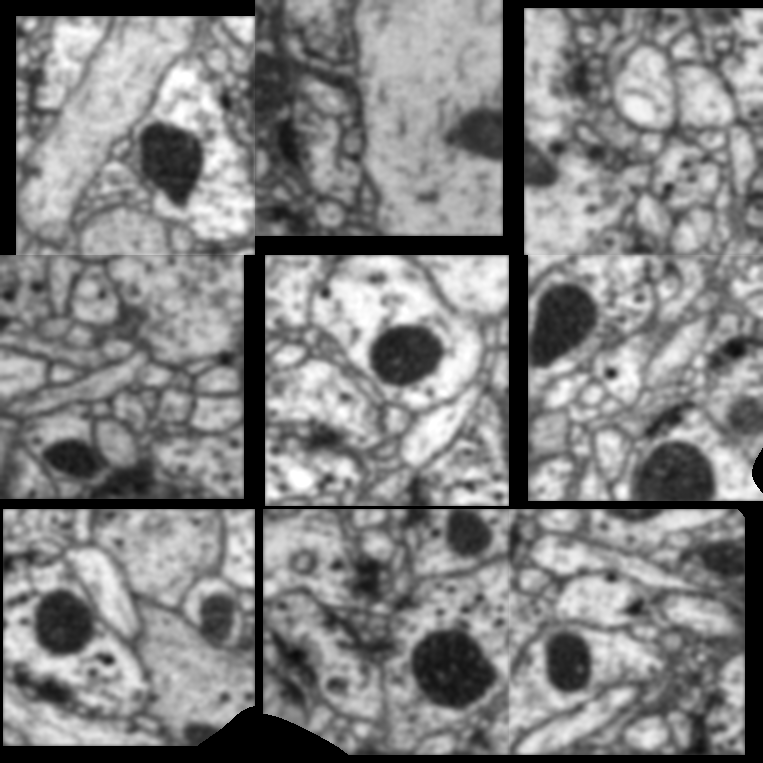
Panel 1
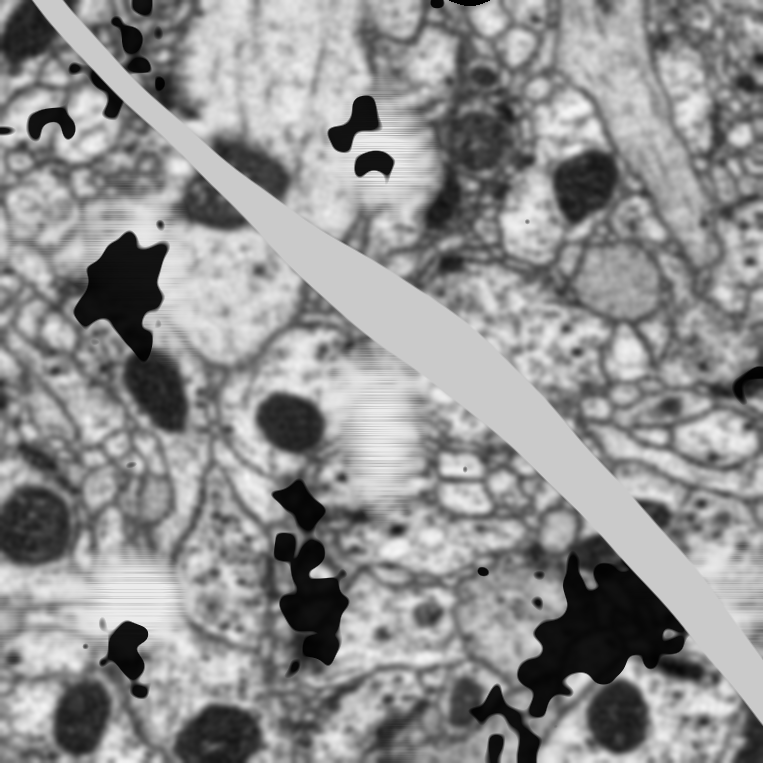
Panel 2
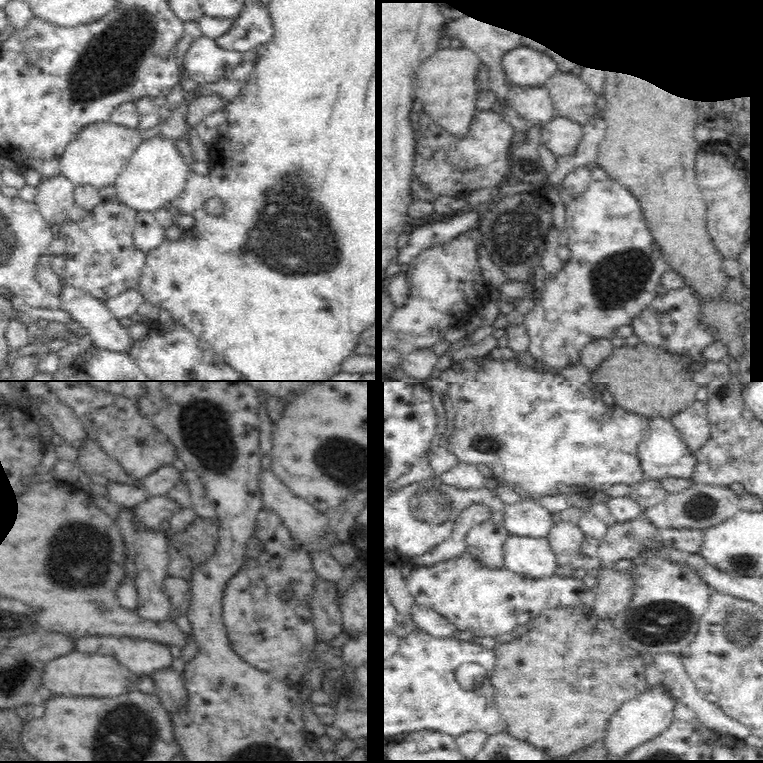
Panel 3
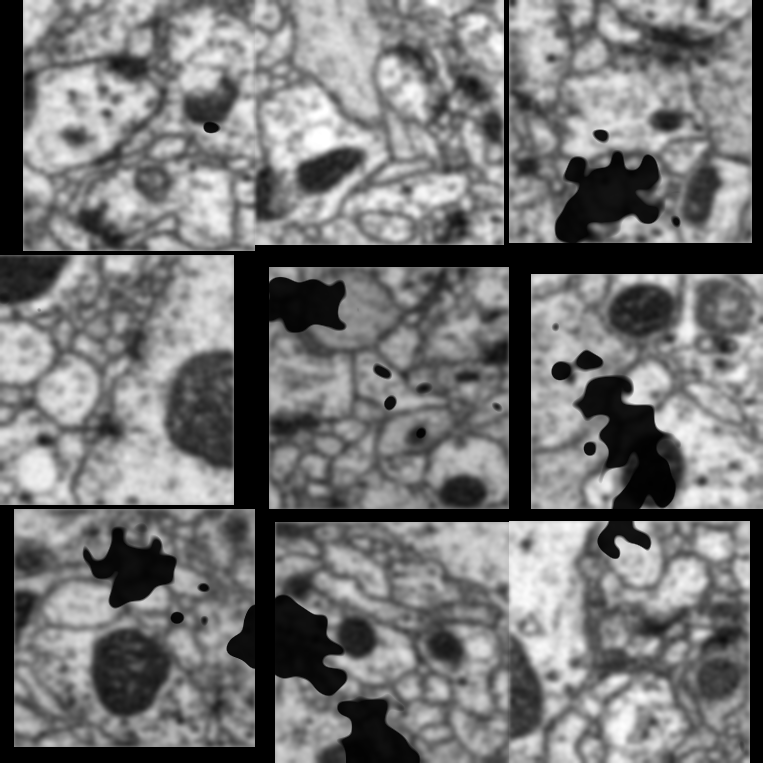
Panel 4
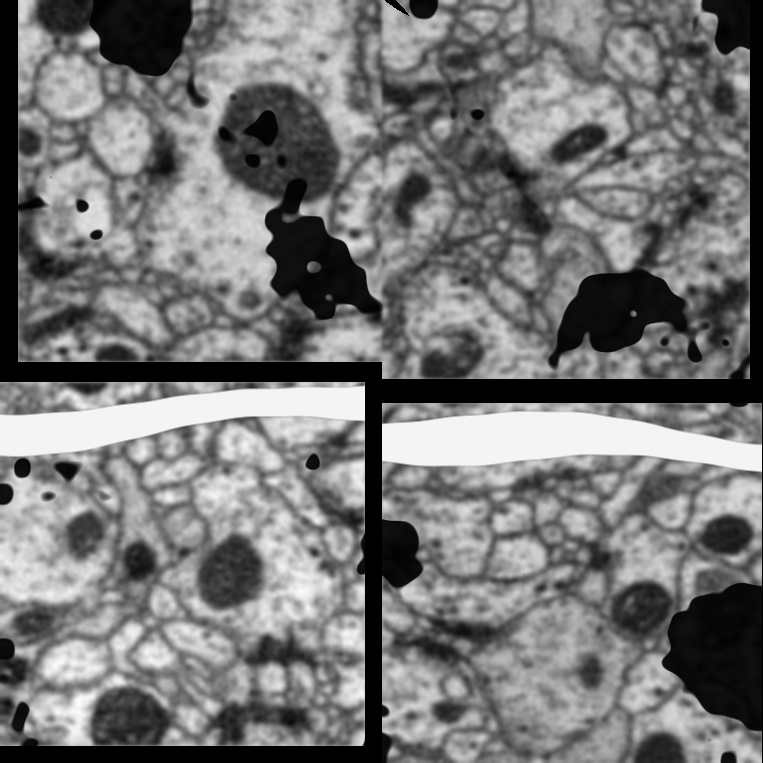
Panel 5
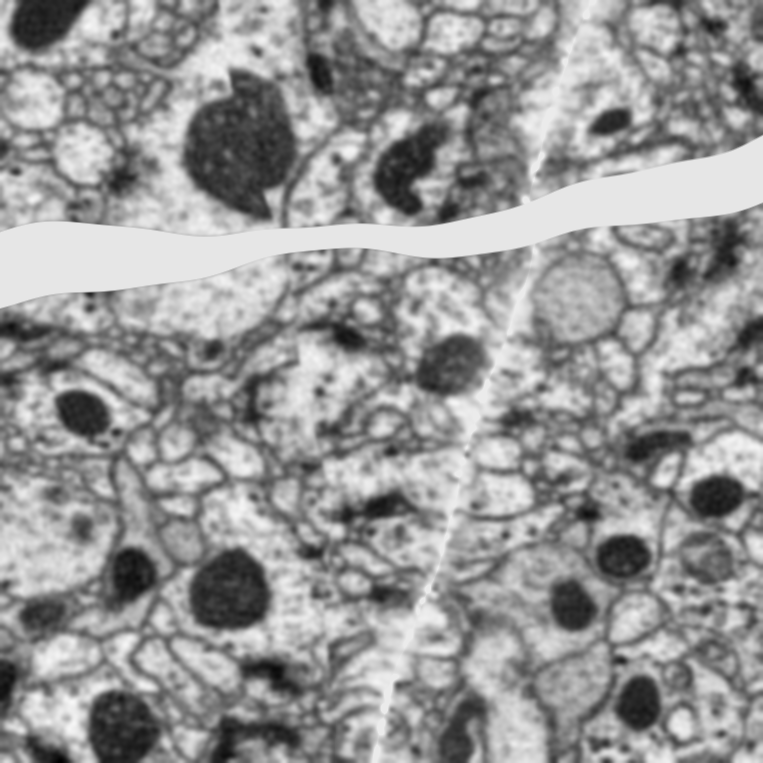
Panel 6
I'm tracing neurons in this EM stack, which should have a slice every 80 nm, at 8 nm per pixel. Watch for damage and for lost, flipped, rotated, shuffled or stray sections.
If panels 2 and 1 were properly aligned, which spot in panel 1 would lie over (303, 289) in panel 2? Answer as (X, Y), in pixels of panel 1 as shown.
(387, 206)

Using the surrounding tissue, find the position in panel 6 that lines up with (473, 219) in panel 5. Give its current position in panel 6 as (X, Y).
(463, 191)

